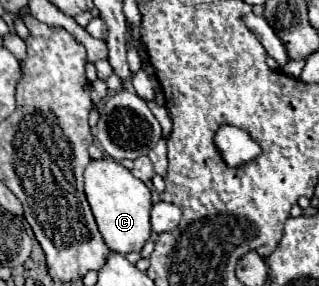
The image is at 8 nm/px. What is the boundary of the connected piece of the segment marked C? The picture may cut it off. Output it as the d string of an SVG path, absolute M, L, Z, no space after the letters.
M102 157L102 159L92 159L86 165L84 191L108 249L122 255L130 251L140 251L148 241L148 237L152 235L150 189L140 179L136 179L122 163L114 161L112 157Z

